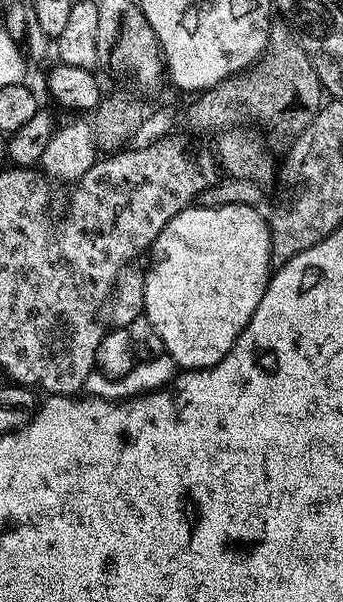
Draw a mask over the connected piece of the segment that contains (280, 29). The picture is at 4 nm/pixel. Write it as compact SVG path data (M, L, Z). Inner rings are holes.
M285 22L271 23L270 33L266 39L266 48L258 55L258 59L242 72L224 78L216 86L206 89L197 97L198 100L188 112L188 120L192 127L199 128L202 132L217 133L235 126L258 126L263 124L266 128L279 128L282 132L297 134L303 132L316 118L324 103L322 83L300 42L294 37L294 31Z

